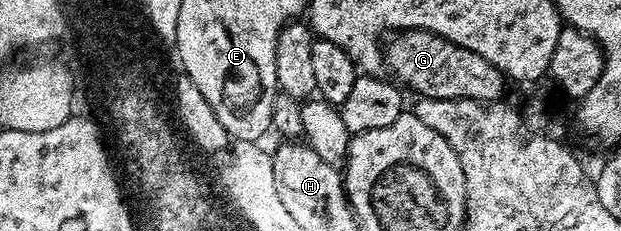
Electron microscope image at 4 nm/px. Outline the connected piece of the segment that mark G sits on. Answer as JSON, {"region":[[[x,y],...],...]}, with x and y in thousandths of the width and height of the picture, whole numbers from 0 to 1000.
{"region":[[[655,130],[638,152],[633,186],[622,195],[617,251],[626,286],[660,372],[673,390],[671,407],[683,424],[718,424],[720,433],[760,433],[800,450],[813,407],[816,342],[813,316],[797,277],[778,260],[765,225],[736,199],[692,130]]]}

